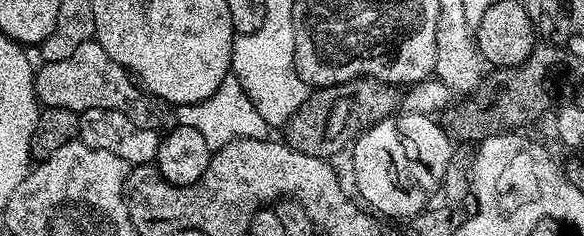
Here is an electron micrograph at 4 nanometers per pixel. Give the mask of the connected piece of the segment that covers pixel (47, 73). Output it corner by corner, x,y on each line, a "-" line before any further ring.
97,39
80,43
80,47
76,47
76,51
68,55
68,59
45,62
35,72
34,93
48,109
67,109
79,115
89,109
111,109
128,115
128,119
132,119
136,127
158,129
160,125
157,115
146,102
147,94
139,88
135,78
116,64
108,51
104,51
104,47
100,47

